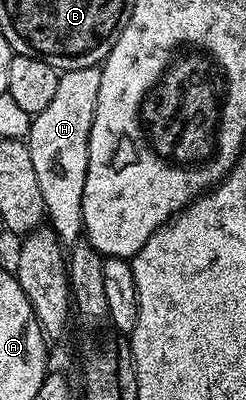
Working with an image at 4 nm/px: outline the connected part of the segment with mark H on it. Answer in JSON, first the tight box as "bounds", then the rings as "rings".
{"bounds":[26,68,101,247],"rings":[[[99,68],[61,72],[54,99],[50,99],[41,113],[32,117],[26,138],[30,160],[34,162],[34,171],[38,174],[38,187],[42,190],[47,224],[64,247],[75,245],[84,232],[82,191],[86,187],[90,131],[98,107],[98,87],[101,83]]]}

